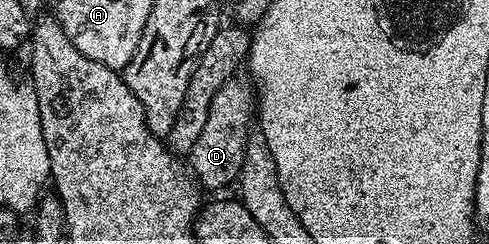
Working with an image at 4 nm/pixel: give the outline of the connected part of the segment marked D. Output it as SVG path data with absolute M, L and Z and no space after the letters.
M240 77L229 79L228 83L218 89L210 105L206 125L202 125L202 133L198 136L198 141L194 141L190 156L191 174L201 188L224 187L227 183L235 184L240 178L244 150L250 138L248 126L254 123L254 87L251 82L248 83L243 83Z

